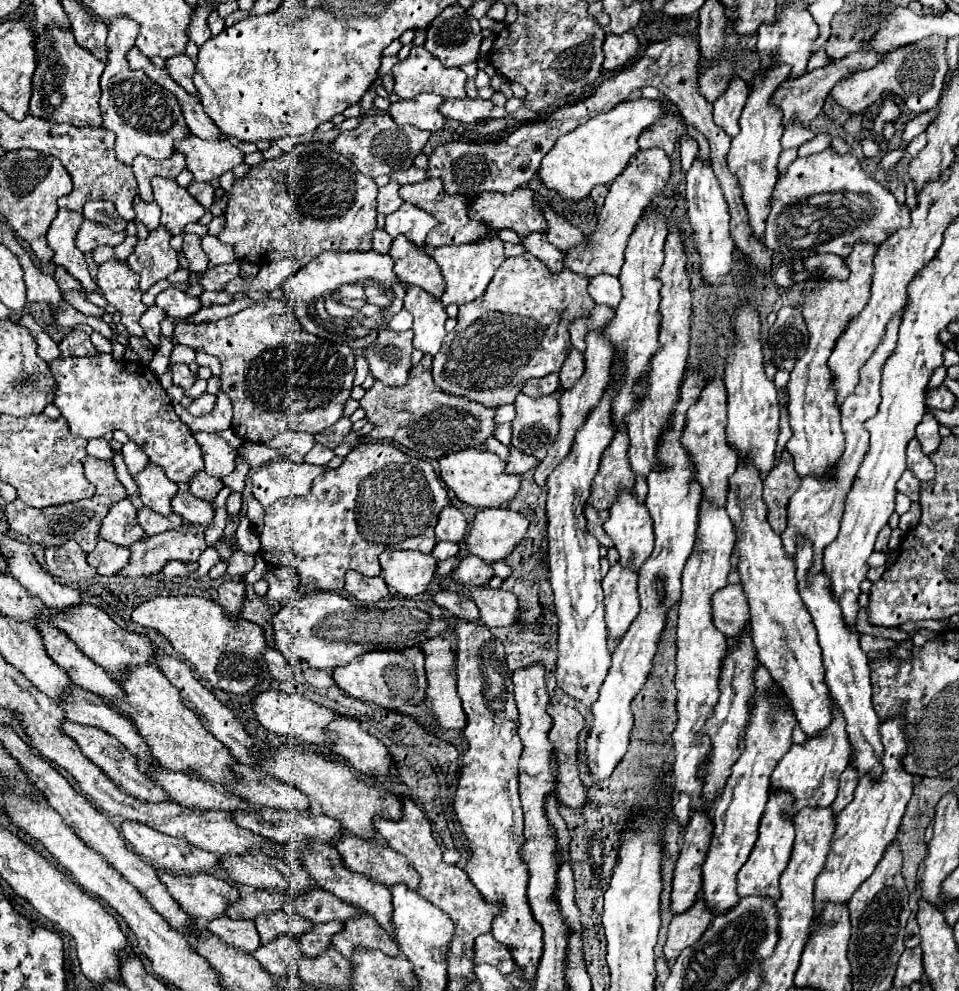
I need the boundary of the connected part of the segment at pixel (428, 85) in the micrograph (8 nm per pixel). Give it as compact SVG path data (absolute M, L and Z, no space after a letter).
M413 46L411 54L393 66L393 80L395 88L393 92L399 98L413 98L421 92L435 92L443 98L463 98L465 96L465 80L467 76L459 68L447 68L443 66L431 52L427 52L423 46Z

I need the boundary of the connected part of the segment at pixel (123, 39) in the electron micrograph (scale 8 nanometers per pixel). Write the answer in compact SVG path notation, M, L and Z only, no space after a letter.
M115 18L109 26L109 38L107 38L107 66L101 76L101 116L103 116L103 128L115 132L115 152L117 160L121 164L131 164L135 156L143 154L153 160L165 160L169 158L175 148L175 140L183 140L191 136L189 126L185 124L179 100L169 94L163 88L157 88L155 94L155 82L141 72L131 70L127 64L127 50L133 46L133 40L137 36L139 28L137 23L129 18Z

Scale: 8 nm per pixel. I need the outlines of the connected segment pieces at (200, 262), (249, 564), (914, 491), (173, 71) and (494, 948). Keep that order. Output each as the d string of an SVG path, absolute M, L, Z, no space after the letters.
M185 234L185 240L183 240L183 254L189 262L189 270L191 272L203 272L209 264L203 248L201 248L201 242L199 242L199 236L197 234Z
M235 550L231 560L229 560L227 574L231 574L231 576L243 576L251 568L253 568L253 556L249 556L249 554L241 552L241 550Z
M907 470L901 480L897 482L897 492L909 496L911 502L919 502L919 480Z
M173 56L169 60L165 60L165 70L169 72L169 76L179 84L183 86L189 94L197 94L195 92L195 86L193 86L193 72L195 72L195 64L185 56Z
M483 934L475 940L475 964L491 964L503 974L511 974L517 970L517 964L511 958L511 952L507 946L499 944L491 934Z

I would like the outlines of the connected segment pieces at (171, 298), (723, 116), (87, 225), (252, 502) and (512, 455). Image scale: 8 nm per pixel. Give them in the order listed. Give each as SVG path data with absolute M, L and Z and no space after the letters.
M169 286L157 296L155 306L159 306L167 314L167 318L187 318L201 308L201 302L199 298L185 296L179 288Z
M735 76L729 84L729 88L721 94L721 98L713 104L713 120L733 138L739 134L739 116L747 102L749 86Z
M83 222L83 226L77 232L77 248L81 252L91 252L97 246L115 246L121 244L125 238L125 232L113 232L109 228L103 228L93 222Z
M249 498L249 502L247 502L247 518L249 518L253 530L259 530L255 526L261 526L263 524L263 512L265 512L263 506L255 498Z
M509 446L509 460L505 462L505 472L519 476L519 474L525 474L527 470L531 470L535 464L537 464L537 460L533 456L525 456L517 448Z

